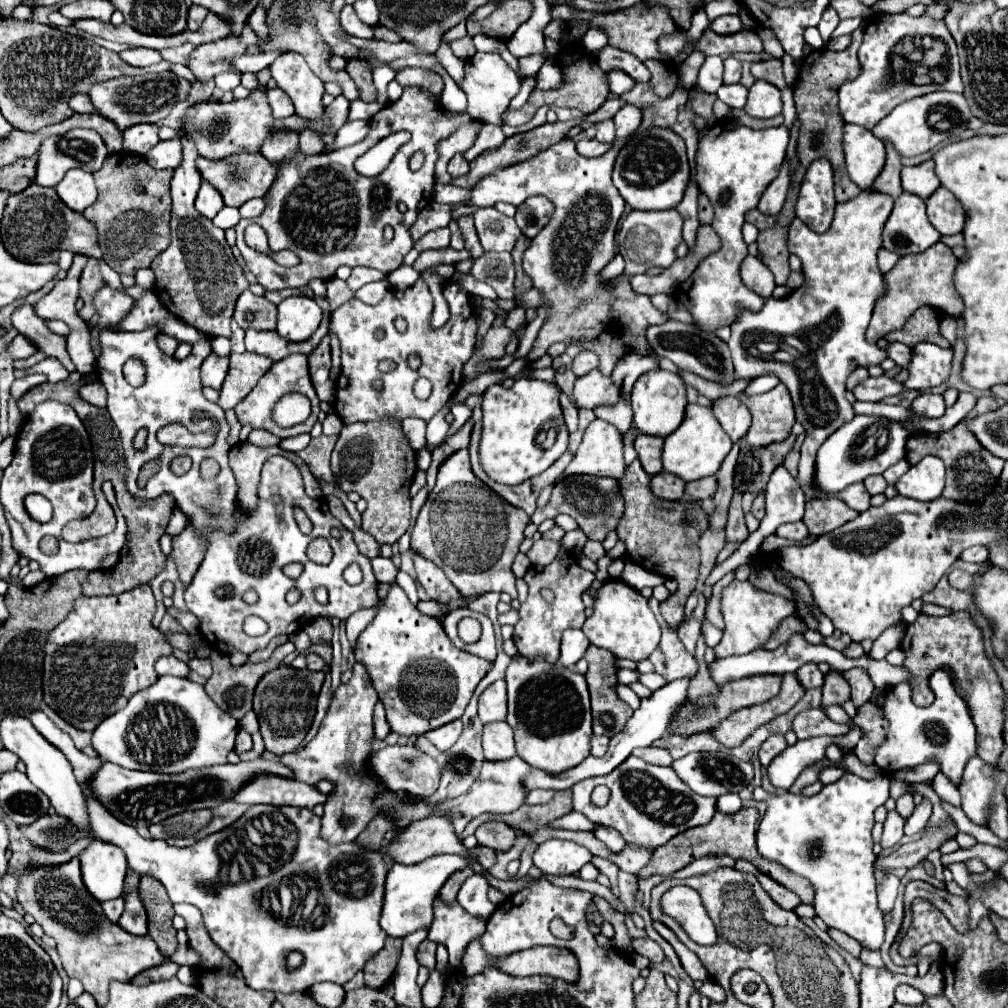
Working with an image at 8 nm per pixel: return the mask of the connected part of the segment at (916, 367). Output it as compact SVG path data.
M916 344L912 364L908 366L910 378L904 382L906 390L930 390L944 384L952 370L952 348L940 348L936 344Z

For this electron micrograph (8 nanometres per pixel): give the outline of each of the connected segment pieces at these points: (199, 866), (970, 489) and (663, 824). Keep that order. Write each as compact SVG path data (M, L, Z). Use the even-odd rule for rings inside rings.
M86 796L86 800L88 800L88 814L92 820L92 834L104 842L120 846L128 856L130 868L134 868L142 876L148 874L148 876L160 880L164 884L164 888L168 890L168 896L172 902L188 902L188 904L194 904L196 908L200 908L200 912L204 914L204 926L206 926L210 938L238 964L238 968L242 970L242 974L246 978L246 984L254 990L272 990L272 992L290 994L296 990L304 992L312 984L324 982L324 980L330 980L336 984L346 984L358 970L364 968L364 964L372 956L376 956L384 948L388 934L384 934L384 930L380 928L380 914L382 914L382 906L384 906L384 882L386 882L386 874L388 874L386 854L382 850L364 848L356 842L344 842L338 846L328 844L320 836L320 816L316 816L308 808L284 806L284 816L290 822L300 822L300 838L298 838L298 846L294 848L294 854L286 862L286 866L280 866L278 870L274 870L274 878L254 878L254 880L230 882L224 872L224 856L228 852L228 846L220 846L222 832L208 834L206 838L198 840L192 846L178 848L178 846L170 846L164 840L142 838L132 826L116 820L106 808L100 808L100 804L96 804L92 800L92 796ZM350 858L360 858L362 864L366 866L366 872L356 874L352 878L350 866L354 862ZM294 876L306 878L306 886L310 886L310 894L316 894L316 906L310 906L312 912L306 916L304 926L282 924L278 918L274 918L272 912L264 910L258 902L258 894L264 888L268 888L274 882L276 884L290 882L290 880L294 880ZM292 950L302 952L304 962L300 968L290 972L286 966L286 956Z
M982 396L978 398L976 408L968 414L966 420L962 420L960 424L956 424L952 430L948 432L940 432L940 434L930 434L930 432L916 432L908 438L906 444L906 460L912 466L914 462L918 462L920 458L924 458L924 454L932 454L944 460L946 464L946 488L942 492L944 498L954 500L954 502L962 502L962 504L982 504L986 500L988 494L994 492L998 478L1002 474L1004 468L1004 460L1000 460L998 456L990 454L980 442L978 438L968 430L968 420L986 414L990 410L996 410L998 404L994 398L990 396Z
M624 762L620 768L614 768L608 776L594 776L588 780L582 780L572 786L572 798L574 798L574 810L582 812L588 820L594 824L604 824L616 828L626 842L636 846L652 846L654 850L662 844L666 844L670 838L674 838L680 832L686 832L694 826L708 824L716 812L716 800L708 800L704 796L696 796L686 784L680 782L676 772L672 768L660 768L648 764L648 780L642 784L640 778L636 778L636 762ZM598 784L606 784L610 788L610 800L604 808L594 808L590 804L590 794Z

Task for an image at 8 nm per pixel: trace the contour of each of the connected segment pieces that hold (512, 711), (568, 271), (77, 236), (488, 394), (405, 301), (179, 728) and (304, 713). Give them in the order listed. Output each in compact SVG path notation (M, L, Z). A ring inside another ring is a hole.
M524 656L512 658L512 664L506 670L508 684L508 718L506 722L514 730L516 752L530 766L540 768L548 774L558 774L574 768L584 758L590 756L590 738L592 738L592 716L590 716L590 696L586 678L562 664L548 664L544 660L530 662Z
M564 138L564 140L560 140L558 144L554 144L552 148L548 148L548 150L544 150L544 152L540 152L540 154L536 154L534 158L530 158L530 160L524 160L524 162L520 162L520 164L516 164L516 166L508 166L508 168L504 168L504 170L496 170L494 174L490 174L490 176L486 176L484 180L480 180L480 184L476 186L476 190L474 190L474 194L472 194L472 200L470 202L466 202L466 204L476 204L476 206L492 206L492 204L496 204L496 202L510 202L510 204L522 204L528 196L534 196L534 194L544 194L544 196L548 196L552 202L554 202L554 206L556 206L556 212L554 212L554 216L552 216L552 220L546 224L546 228L532 240L532 244L530 244L530 248L528 248L528 252L524 252L524 258L522 258L522 266L524 266L524 272L532 278L532 282L534 282L534 288L538 288L538 290L542 290L542 294L544 294L544 304L552 304L552 314L550 314L550 318L544 322L544 326L540 328L540 332L538 332L538 338L536 338L536 342L534 342L534 346L532 346L532 350L530 350L530 354L528 354L528 360L536 360L536 358L540 358L540 356L544 356L546 354L546 350L548 350L548 346L550 344L554 344L554 342L566 342L566 344L570 344L570 342L574 342L574 340L586 340L586 344L584 344L584 348L586 350L596 350L598 352L598 356L600 356L600 370L606 374L606 376L610 376L612 374L612 368L616 366L616 360L620 360L620 356L622 354L628 354L628 352L638 352L638 354L646 354L648 350L650 350L650 346L646 344L646 340L644 340L644 328L648 328L648 324L662 324L664 320L668 320L668 316L666 314L662 314L660 310L656 310L654 306L652 306L652 302L650 302L650 298L648 296L640 296L640 294L636 294L636 292L632 292L632 288L630 288L630 282L628 280L624 280L624 278L620 278L618 280L618 284L614 286L614 288L602 288L602 282L606 282L606 280L600 280L600 276L598 276L598 272L614 258L614 254L616 254L616 240L614 240L614 236L616 236L616 226L618 226L618 220L620 220L620 216L622 216L622 212L624 212L624 198L620 196L620 192L616 190L616 186L612 184L612 168L614 168L614 162L616 162L616 156L618 156L618 152L620 152L620 148L624 146L624 142L620 142L620 140L616 140L614 142L614 146L604 154L604 156L600 156L600 158L594 158L594 160L588 160L588 158L584 158L584 156L580 156L578 152L576 152L576 148L574 148L574 142L572 140L568 140L568 138ZM576 300L588 300L588 304L584 304L584 308L580 308L580 312L576 314L576 316L568 316L568 308L572 308L572 304L576 304Z
M34 182L24 192L10 194L2 218L2 236L8 252L12 252L12 256L24 262L34 262L34 264L58 262L58 254L62 250L102 260L96 226L90 220L86 220L80 212L70 210L58 198L54 188L44 188Z
M520 378L512 388L502 388L500 384L492 384L482 394L482 438L480 438L480 464L482 470L500 484L516 486L528 478L538 476L546 468L550 468L568 448L568 428L560 408L560 388L554 382L544 380L528 380Z
M418 280L408 290L390 290L376 306L368 306L354 298L332 312L328 334L338 336L342 348L342 374L336 384L334 410L344 424L378 422L384 418L398 422L406 418L422 418L428 422L436 412L444 408L450 396L456 394L462 382L462 364L468 362L474 350L478 326L470 296L458 284L448 282L444 298L450 306L450 318L440 328L434 328L428 322L434 310L434 302L428 286L422 280ZM396 318L404 318L408 322L408 330L404 334L396 332ZM378 332L382 332L384 336L378 338ZM410 354L420 356L422 364L418 370L412 370L408 366ZM384 358L394 360L396 370L388 374L378 372L378 362ZM420 376L432 382L432 394L428 400L418 400L412 392L412 386ZM374 380L382 380L382 390L376 390L372 386Z
M160 676L150 688L136 692L128 700L126 708L100 722L100 726L92 734L92 746L102 760L114 762L122 768L178 774L190 768L208 768L216 764L226 764L226 756L234 748L236 732L238 732L238 722L214 704L212 698L206 696L200 684L190 682L186 678Z
M280 666L266 672L254 688L254 712L260 722L260 732L266 750L274 754L294 752L304 740L312 718L316 714L316 698L324 682L324 672L312 672L308 668L296 670L292 666Z

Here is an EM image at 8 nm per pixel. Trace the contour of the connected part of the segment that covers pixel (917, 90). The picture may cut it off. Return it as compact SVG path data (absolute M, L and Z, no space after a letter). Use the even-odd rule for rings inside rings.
M876 14L868 20L866 30L864 30L864 40L862 46L858 50L858 62L860 62L860 74L854 80L844 82L844 86L840 86L840 112L842 118L850 124L858 124L864 126L866 130L872 130L876 122L880 122L886 114L892 112L892 108L896 108L898 104L916 98L916 96L924 96L928 92L934 90L950 90L950 92L962 92L962 80L960 80L960 64L958 64L958 54L956 54L956 44L946 28L946 24L942 20L928 20L928 18L910 18L906 14ZM918 36L934 36L934 38L942 38L948 54L950 54L950 74L946 78L944 84L924 84L924 86L916 86L912 84L908 78L902 76L902 70L894 68L892 64L892 50L894 46L902 40L902 38L918 38Z

